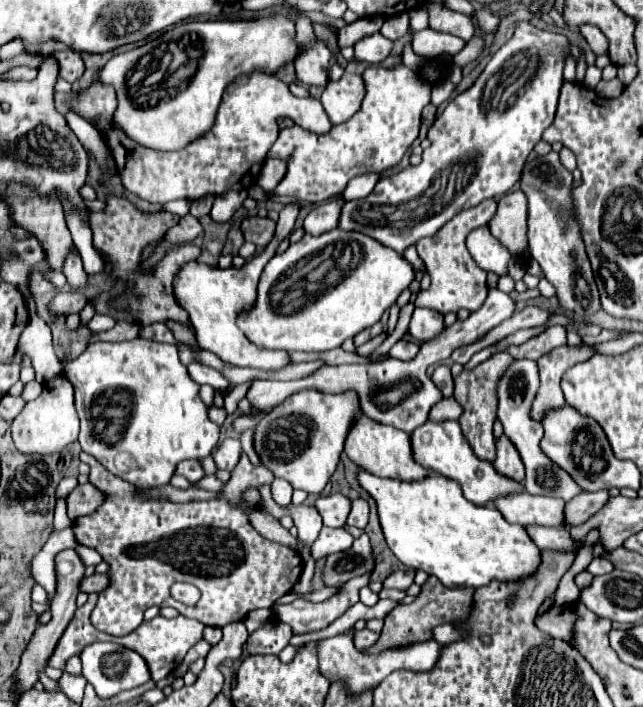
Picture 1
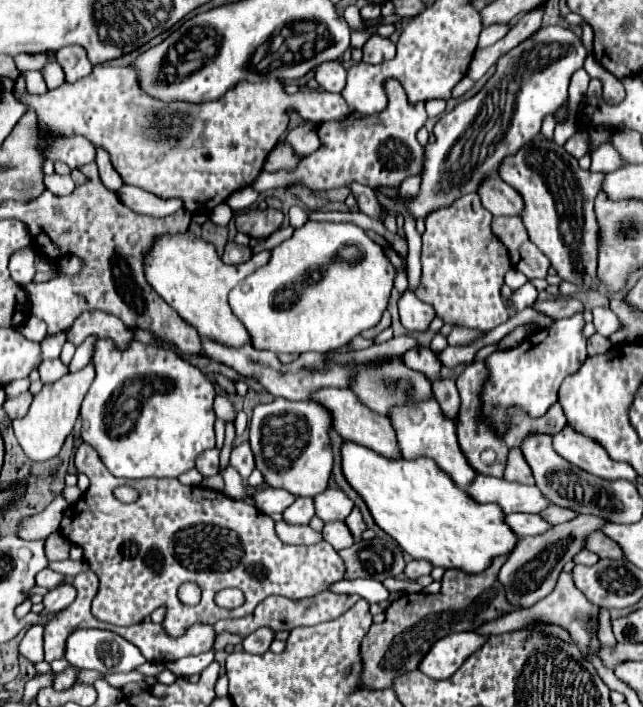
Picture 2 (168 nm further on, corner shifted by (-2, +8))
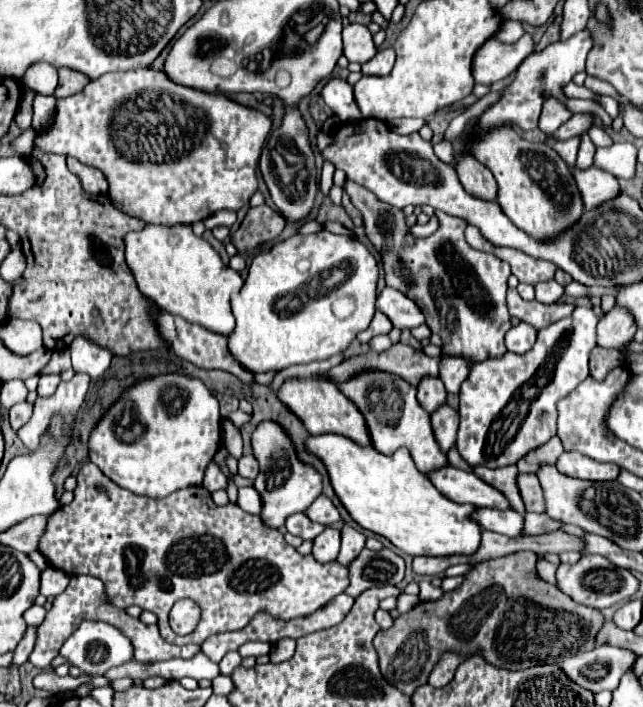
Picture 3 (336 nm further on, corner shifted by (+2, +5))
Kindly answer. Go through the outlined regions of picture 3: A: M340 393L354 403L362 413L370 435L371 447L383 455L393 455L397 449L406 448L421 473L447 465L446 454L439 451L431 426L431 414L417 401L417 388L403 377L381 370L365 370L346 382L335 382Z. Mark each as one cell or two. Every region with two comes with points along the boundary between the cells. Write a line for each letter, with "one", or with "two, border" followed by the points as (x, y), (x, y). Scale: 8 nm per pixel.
A: one

